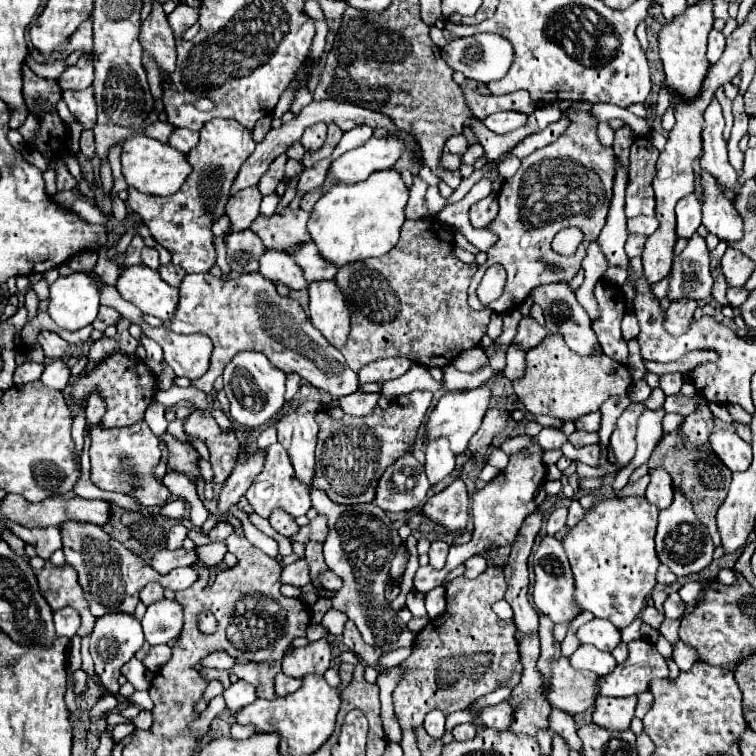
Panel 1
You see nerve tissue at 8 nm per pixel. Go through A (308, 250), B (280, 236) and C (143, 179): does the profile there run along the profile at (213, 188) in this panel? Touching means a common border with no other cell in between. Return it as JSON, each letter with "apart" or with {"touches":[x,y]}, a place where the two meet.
{"A":"apart","B":"apart","C":{"touches":[172,193]}}

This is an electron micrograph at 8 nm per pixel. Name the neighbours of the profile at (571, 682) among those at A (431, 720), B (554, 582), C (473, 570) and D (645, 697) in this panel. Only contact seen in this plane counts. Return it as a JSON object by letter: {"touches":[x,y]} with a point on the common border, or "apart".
{"A":"apart","B":{"touches":[549,617]},"C":"apart","D":"apart"}

